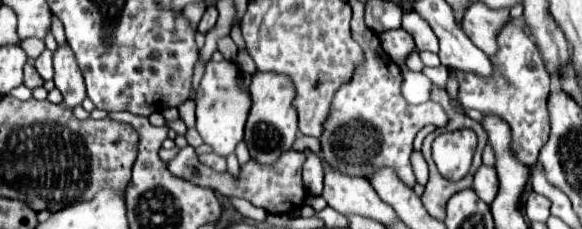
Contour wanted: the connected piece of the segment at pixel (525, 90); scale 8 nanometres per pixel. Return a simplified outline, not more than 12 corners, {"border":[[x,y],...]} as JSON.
{"border":[[506,22],[492,78],[460,74],[464,108],[504,118],[512,152],[538,160],[552,78],[524,26]]}

